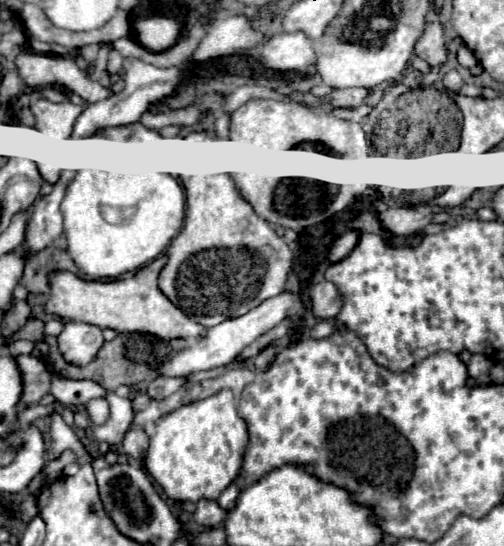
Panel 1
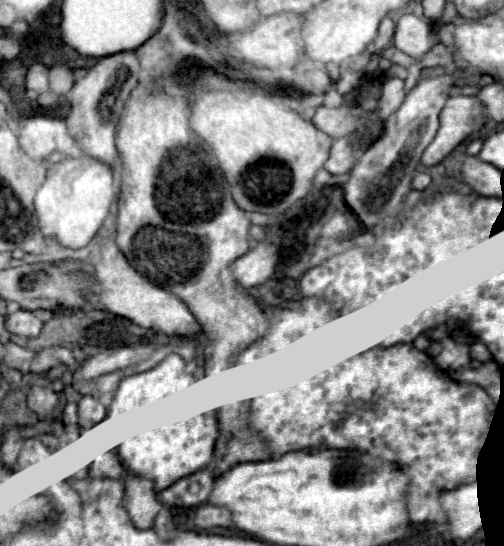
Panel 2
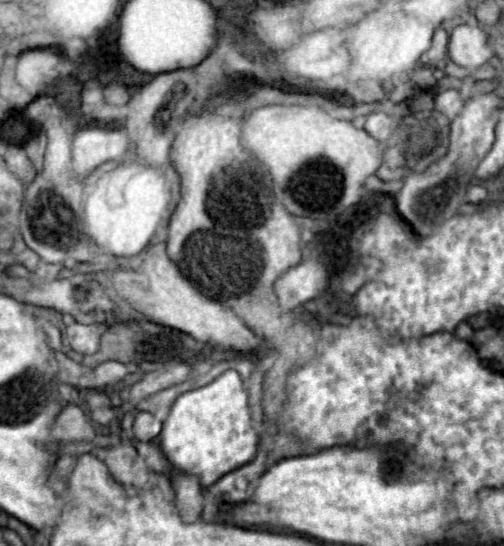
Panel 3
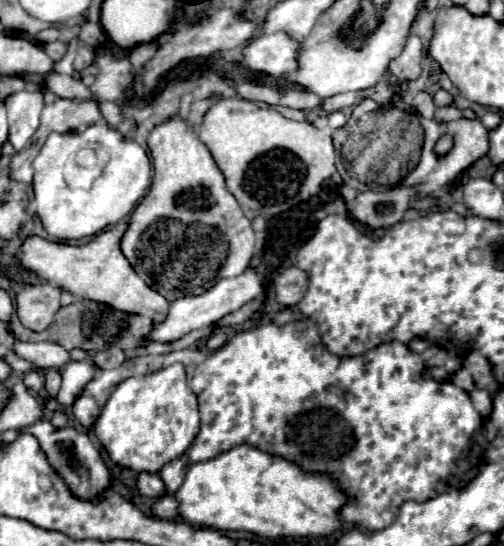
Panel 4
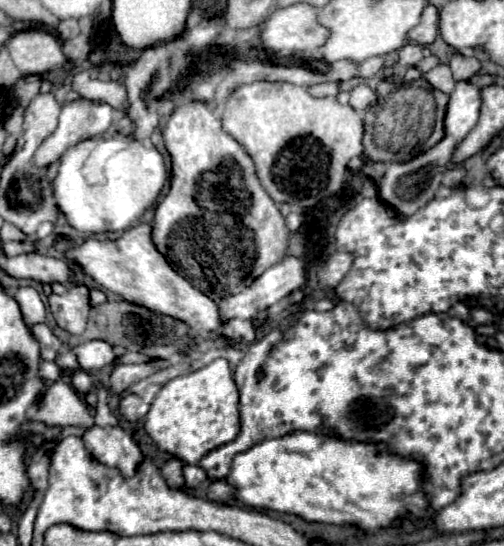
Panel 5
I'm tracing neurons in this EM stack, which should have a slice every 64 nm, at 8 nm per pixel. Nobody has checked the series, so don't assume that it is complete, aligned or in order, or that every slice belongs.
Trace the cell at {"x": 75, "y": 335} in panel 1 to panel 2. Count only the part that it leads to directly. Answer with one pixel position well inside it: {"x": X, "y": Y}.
{"x": 22, "y": 323}

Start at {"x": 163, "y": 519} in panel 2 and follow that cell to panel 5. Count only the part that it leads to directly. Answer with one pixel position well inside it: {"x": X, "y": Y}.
{"x": 194, "y": 474}

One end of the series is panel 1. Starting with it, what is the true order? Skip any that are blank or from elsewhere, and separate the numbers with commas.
1, 4, 5, 3, 2

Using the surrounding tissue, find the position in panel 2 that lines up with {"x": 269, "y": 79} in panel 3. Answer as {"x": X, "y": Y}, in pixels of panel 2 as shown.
{"x": 212, "y": 62}

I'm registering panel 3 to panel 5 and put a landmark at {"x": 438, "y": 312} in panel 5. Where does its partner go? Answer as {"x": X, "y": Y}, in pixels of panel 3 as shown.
{"x": 444, "y": 334}

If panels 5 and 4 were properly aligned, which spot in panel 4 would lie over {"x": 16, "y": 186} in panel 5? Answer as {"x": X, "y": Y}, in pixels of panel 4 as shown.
{"x": 3, "y": 191}

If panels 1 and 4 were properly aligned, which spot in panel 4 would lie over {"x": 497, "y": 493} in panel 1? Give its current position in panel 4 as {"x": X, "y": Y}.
{"x": 442, "y": 483}

